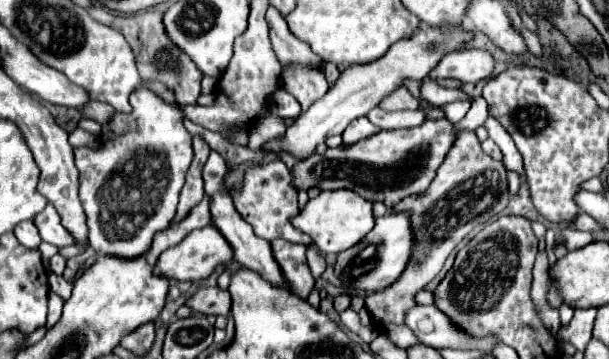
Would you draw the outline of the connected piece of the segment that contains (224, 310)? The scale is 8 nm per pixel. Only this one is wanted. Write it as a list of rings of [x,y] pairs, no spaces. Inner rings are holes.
[[[218,286],[214,288],[200,288],[196,294],[192,294],[186,300],[186,306],[192,308],[196,314],[212,314],[212,316],[228,316],[230,314],[230,298],[228,290],[220,290]]]

